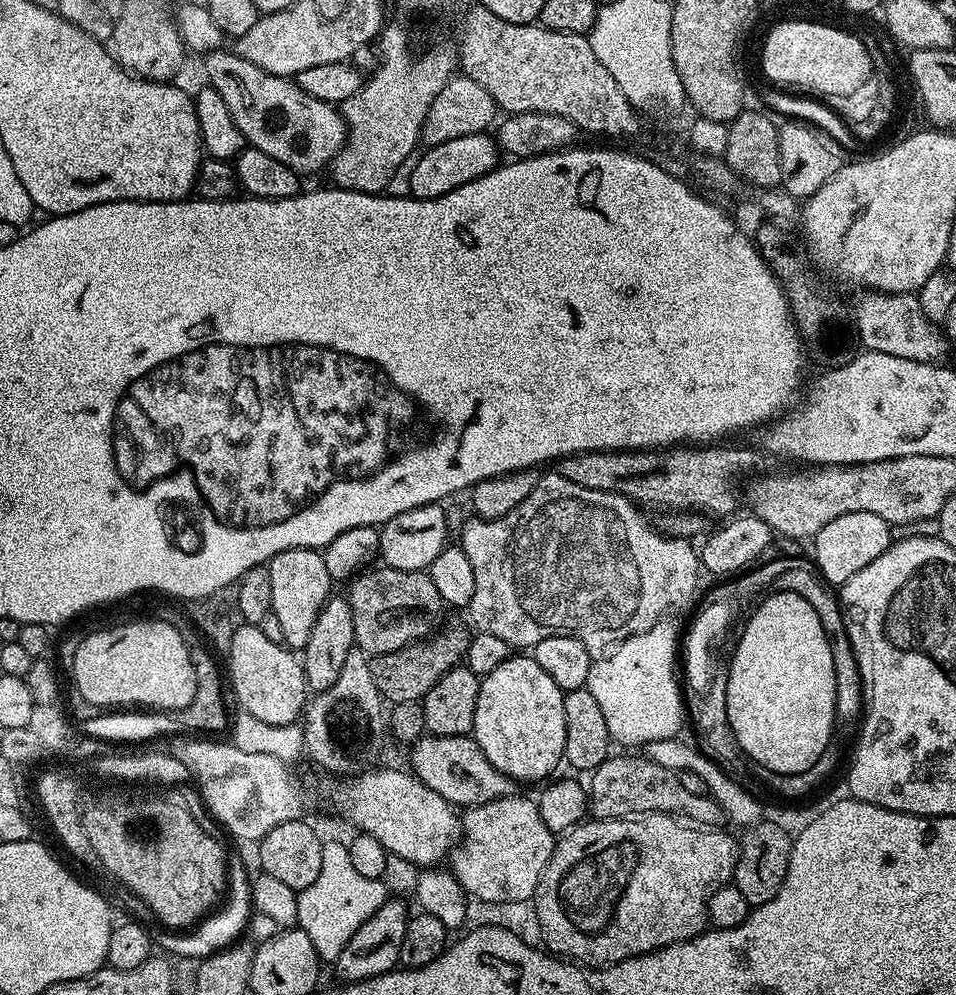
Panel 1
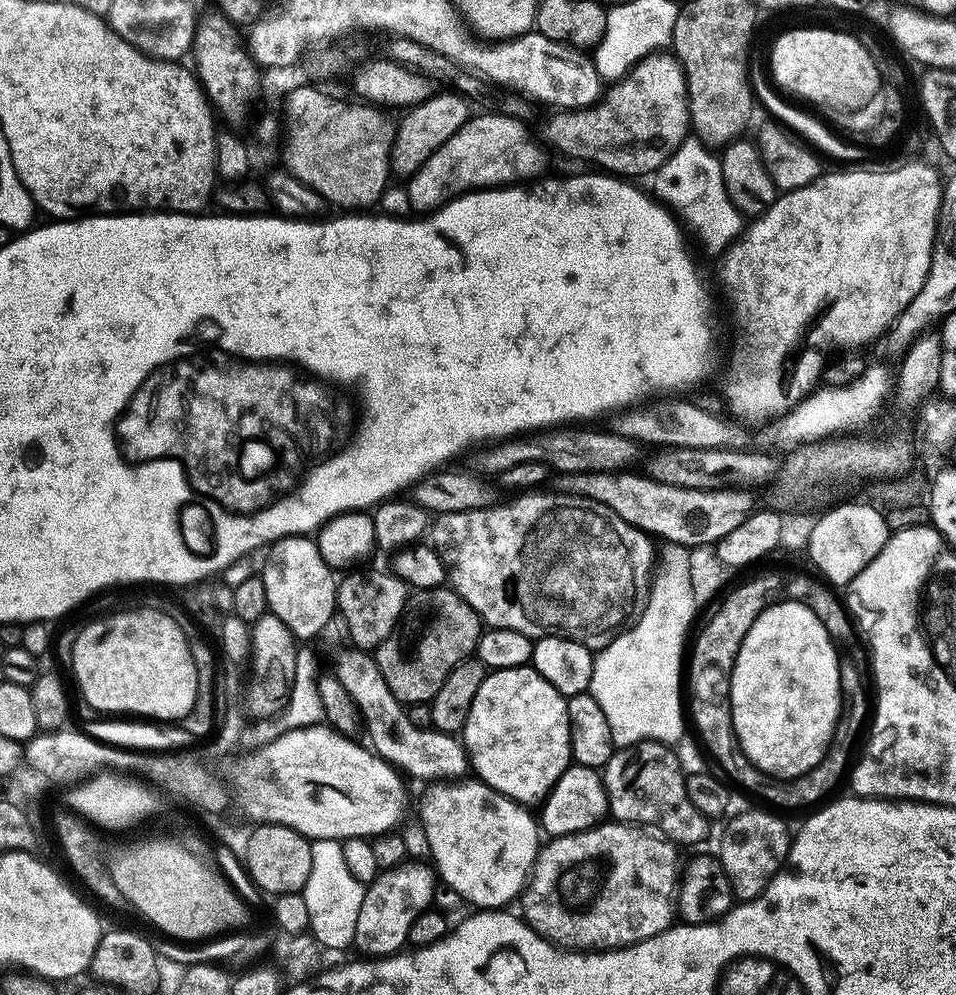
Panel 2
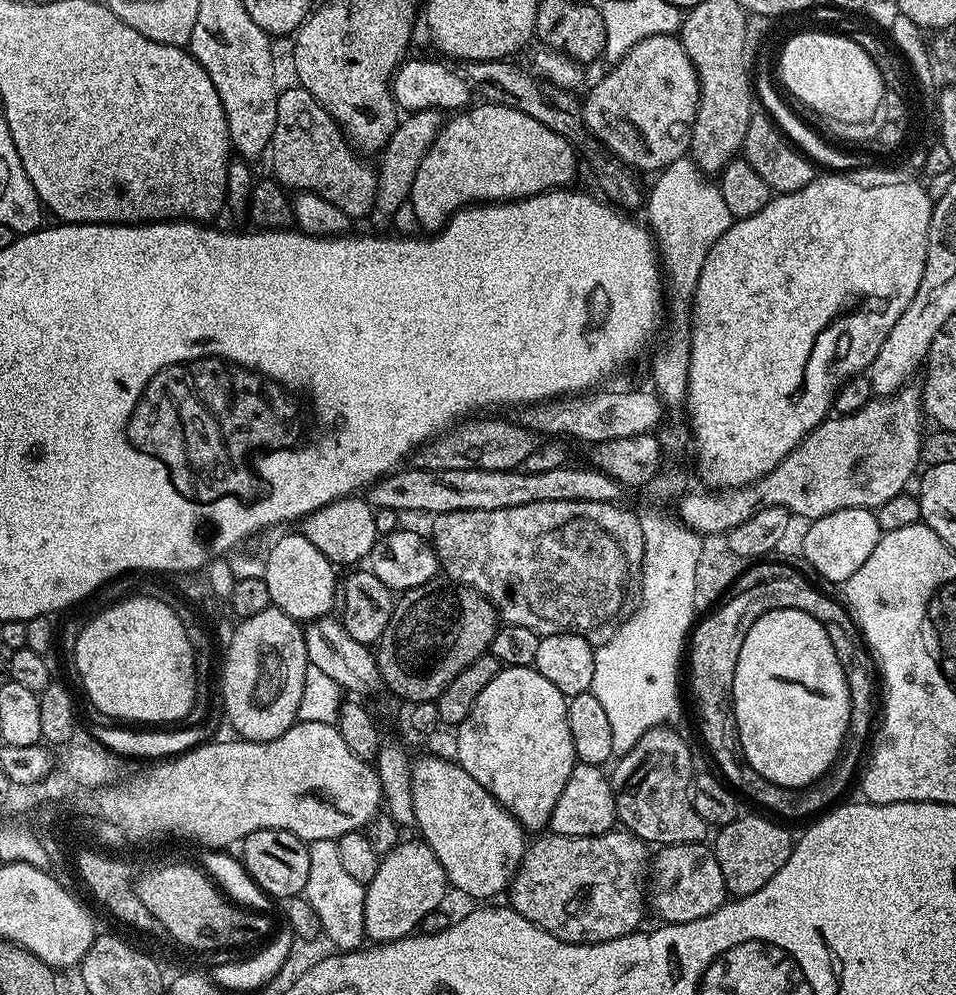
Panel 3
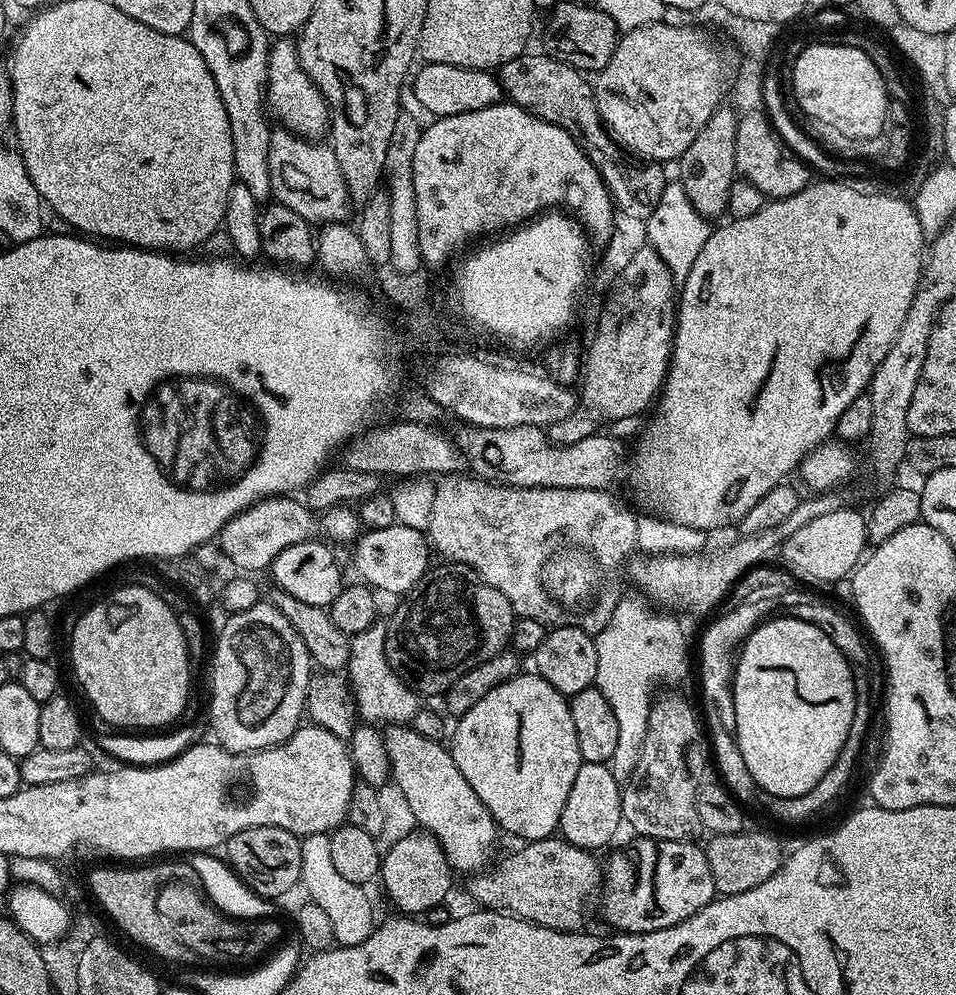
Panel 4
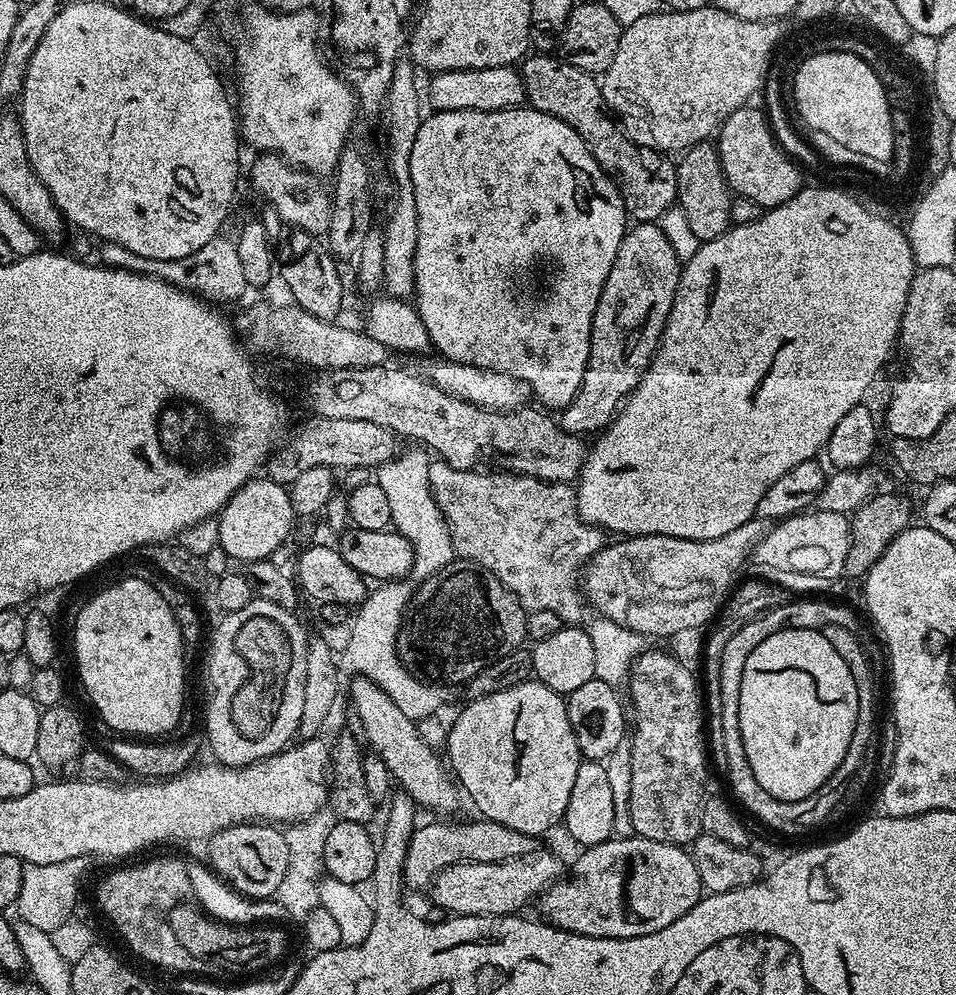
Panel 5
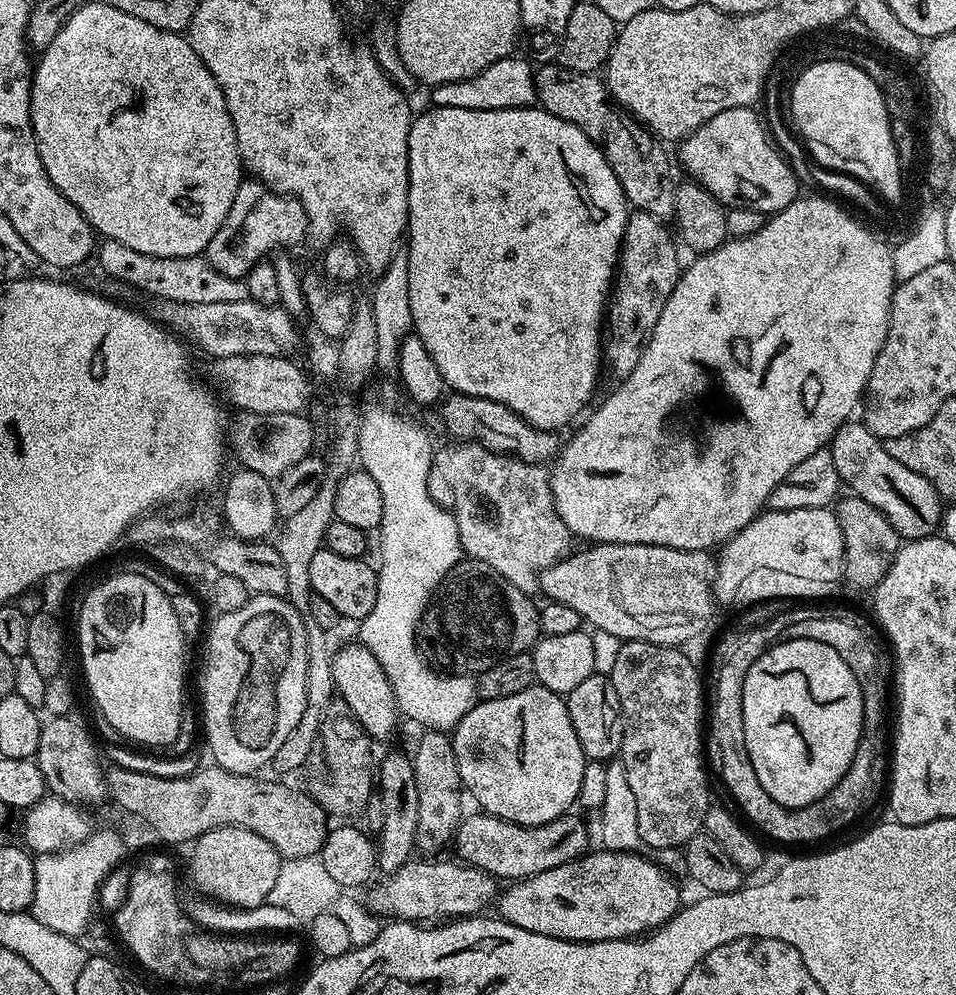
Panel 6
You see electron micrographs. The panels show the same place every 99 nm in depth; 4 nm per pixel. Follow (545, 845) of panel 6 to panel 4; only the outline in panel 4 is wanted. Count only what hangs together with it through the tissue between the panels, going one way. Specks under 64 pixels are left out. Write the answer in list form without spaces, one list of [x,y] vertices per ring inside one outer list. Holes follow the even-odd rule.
[[[423,830],[406,834],[388,852],[383,853],[379,883],[384,883],[384,892],[396,903],[395,911],[400,914],[424,914],[432,906],[445,903],[448,883],[454,877],[454,869],[448,863],[442,846]]]

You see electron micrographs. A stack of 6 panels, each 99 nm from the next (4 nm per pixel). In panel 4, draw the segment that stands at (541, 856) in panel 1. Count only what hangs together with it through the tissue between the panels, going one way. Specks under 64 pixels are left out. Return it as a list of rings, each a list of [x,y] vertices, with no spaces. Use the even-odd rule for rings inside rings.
[[[410,726],[389,727],[383,735],[392,763],[391,783],[402,790],[417,825],[440,843],[457,873],[475,874],[487,869],[493,859],[488,843],[498,835],[498,829],[490,810],[482,806],[482,798],[462,778],[462,770],[458,770],[451,751],[445,745],[443,748],[440,740],[426,738]]]

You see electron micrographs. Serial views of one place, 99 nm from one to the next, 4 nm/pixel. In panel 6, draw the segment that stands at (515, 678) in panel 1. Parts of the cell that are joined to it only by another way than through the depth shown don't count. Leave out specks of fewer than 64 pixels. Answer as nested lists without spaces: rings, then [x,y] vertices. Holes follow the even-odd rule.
[[[533,686],[522,690],[518,694],[510,694],[510,698],[498,698],[497,700],[480,700],[456,723],[451,733],[454,746],[454,758],[458,758],[458,774],[465,793],[468,792],[477,800],[479,807],[489,816],[497,816],[503,820],[509,820],[515,824],[525,824],[533,828],[536,824],[545,824],[551,820],[557,820],[559,816],[569,811],[571,804],[575,805],[580,799],[580,787],[582,786],[582,770],[586,763],[586,757],[582,746],[578,742],[578,734],[574,734],[574,722],[570,722],[568,705],[565,697],[558,692],[552,692],[548,688]]]

